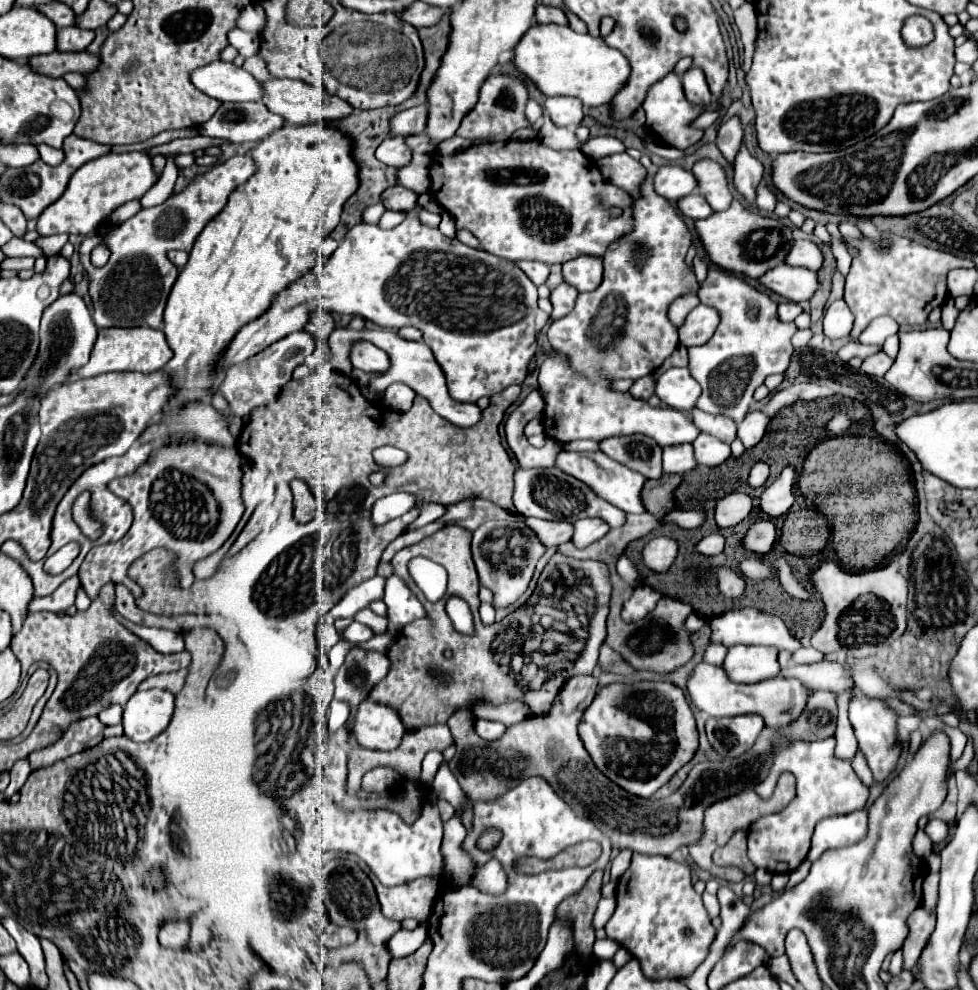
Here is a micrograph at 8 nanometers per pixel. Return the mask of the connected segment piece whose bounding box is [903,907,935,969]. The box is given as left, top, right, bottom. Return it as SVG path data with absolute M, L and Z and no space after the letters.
M925 907L913 911L913 917L909 919L909 933L903 943L903 969L911 969L915 965L933 927L935 927L935 915L927 913Z

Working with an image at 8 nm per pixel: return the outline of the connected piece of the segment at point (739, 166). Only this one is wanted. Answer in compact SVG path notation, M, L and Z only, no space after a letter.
M741 141L741 147L735 157L735 187L739 193L745 195L745 199L753 205L755 203L755 187L759 185L763 177L763 165L747 151L745 143Z

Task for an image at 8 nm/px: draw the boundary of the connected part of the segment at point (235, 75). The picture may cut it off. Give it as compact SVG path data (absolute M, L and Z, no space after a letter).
M225 61L195 69L191 81L197 89L219 101L259 101L263 97L261 81L243 67Z

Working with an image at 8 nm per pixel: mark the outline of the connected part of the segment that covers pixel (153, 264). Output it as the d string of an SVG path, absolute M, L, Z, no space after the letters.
M237 155L197 177L185 191L173 195L167 203L151 209L141 209L135 217L121 223L113 233L107 235L111 259L101 269L93 267L89 261L93 247L99 245L101 239L97 235L85 237L79 249L79 259L89 277L89 295L93 301L95 325L163 329L165 301L179 275L177 267L167 259L167 251L191 251L203 227L225 209L229 195L255 171L257 165L249 155Z

